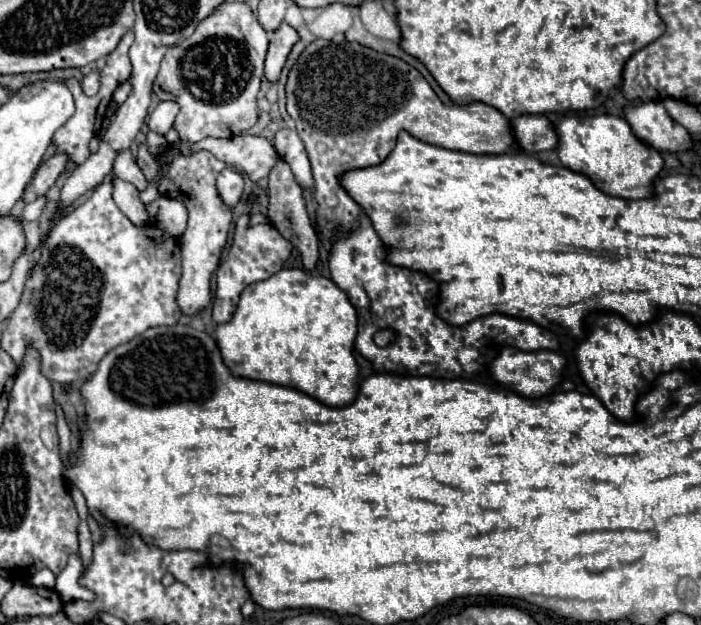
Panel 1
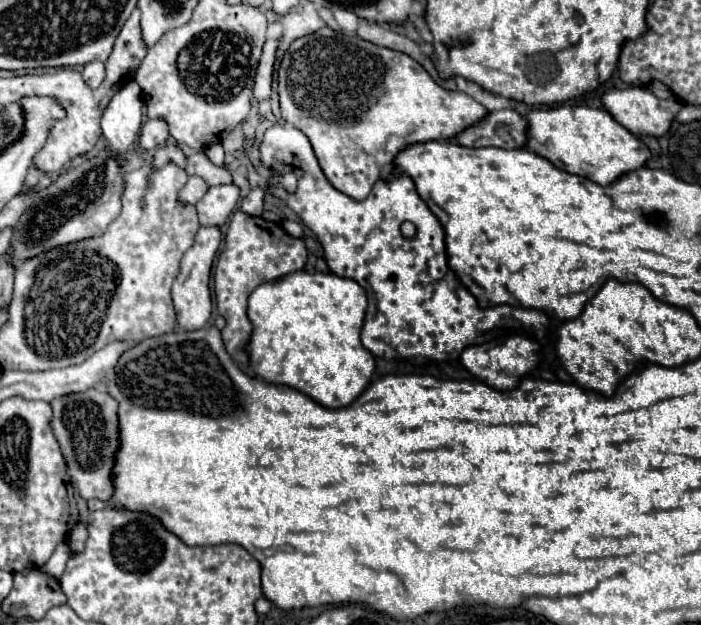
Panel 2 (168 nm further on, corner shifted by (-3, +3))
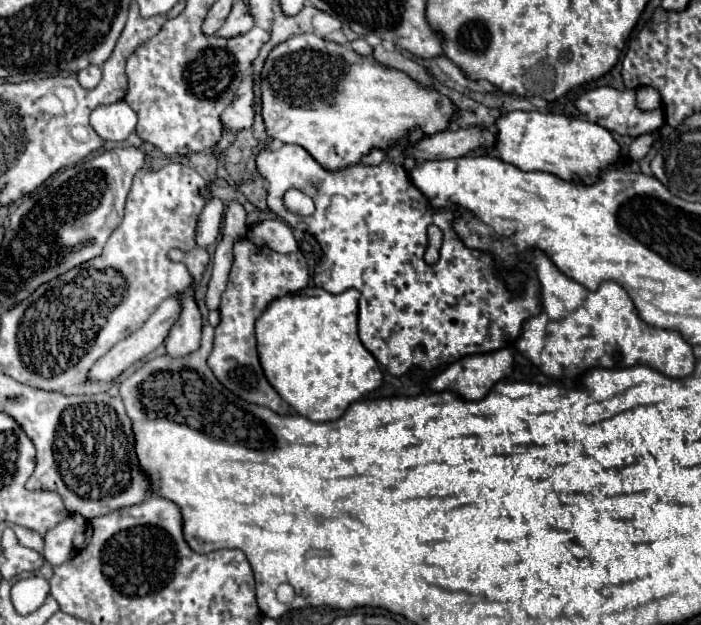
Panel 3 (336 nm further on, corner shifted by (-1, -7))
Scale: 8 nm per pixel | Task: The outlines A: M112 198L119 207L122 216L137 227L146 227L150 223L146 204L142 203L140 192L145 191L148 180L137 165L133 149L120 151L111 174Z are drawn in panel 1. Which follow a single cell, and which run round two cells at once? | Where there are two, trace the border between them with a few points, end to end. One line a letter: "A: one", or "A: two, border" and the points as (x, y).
A: two, border (111, 175), (114, 174), (126, 182), (130, 182), (139, 192)

